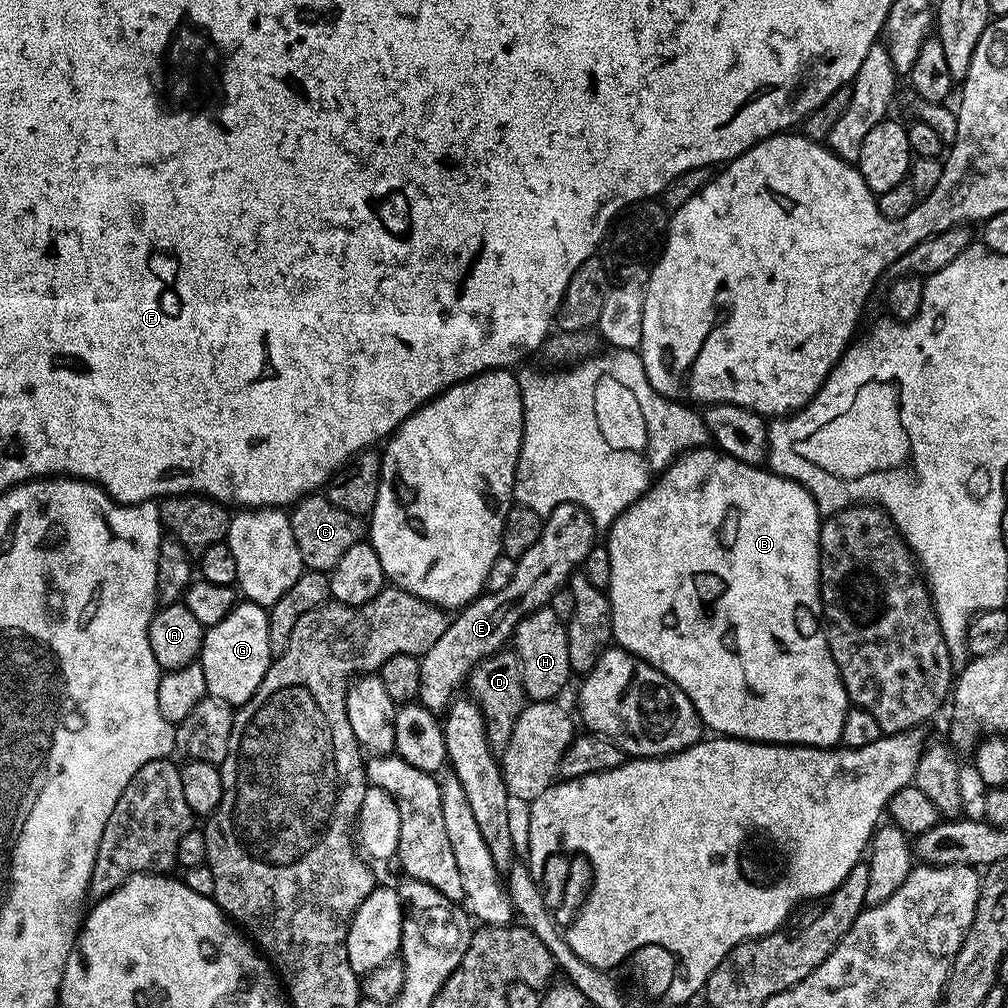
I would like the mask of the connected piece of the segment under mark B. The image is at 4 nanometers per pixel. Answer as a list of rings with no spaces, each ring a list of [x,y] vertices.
[[[701,446],[691,448],[688,452],[682,452],[673,460],[672,464],[664,472],[661,472],[658,479],[652,487],[639,496],[629,508],[622,513],[613,523],[611,528],[607,529],[606,547],[610,554],[610,586],[606,589],[608,601],[612,607],[612,638],[619,647],[626,652],[633,652],[639,660],[645,660],[650,666],[654,666],[670,682],[674,682],[684,691],[686,698],[694,706],[694,710],[700,716],[701,725],[705,729],[713,728],[713,733],[719,734],[724,738],[735,738],[738,740],[755,740],[762,744],[805,744],[807,748],[835,748],[840,744],[842,738],[842,722],[846,722],[846,714],[850,707],[850,701],[842,678],[838,674],[838,666],[828,649],[828,633],[824,622],[824,607],[820,601],[820,525],[822,523],[822,514],[814,502],[814,498],[807,492],[801,484],[794,482],[790,478],[780,476],[776,472],[769,470],[764,466],[755,464],[743,464],[738,458],[728,456],[721,452],[715,446]]]

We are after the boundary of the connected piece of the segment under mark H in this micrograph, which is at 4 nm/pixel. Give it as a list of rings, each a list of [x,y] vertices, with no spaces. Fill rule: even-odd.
[[[551,606],[534,610],[522,622],[518,622],[514,637],[514,651],[522,666],[522,678],[525,697],[538,701],[556,700],[565,688],[568,678],[573,675],[570,666],[570,649],[566,646],[568,630],[565,621],[554,614]]]

